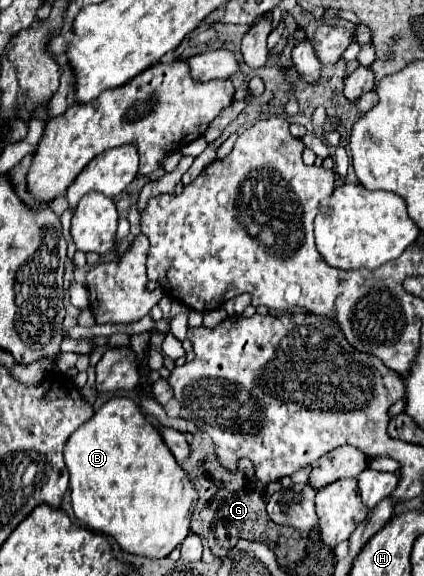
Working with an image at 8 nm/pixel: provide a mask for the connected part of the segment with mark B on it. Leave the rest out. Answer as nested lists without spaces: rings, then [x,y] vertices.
[[[131,398],[107,400],[91,420],[81,424],[65,444],[65,464],[69,470],[69,488],[75,516],[91,530],[113,536],[125,552],[163,558],[177,548],[189,534],[191,508],[197,500],[195,486],[169,452],[157,426],[147,422],[143,410]]]

